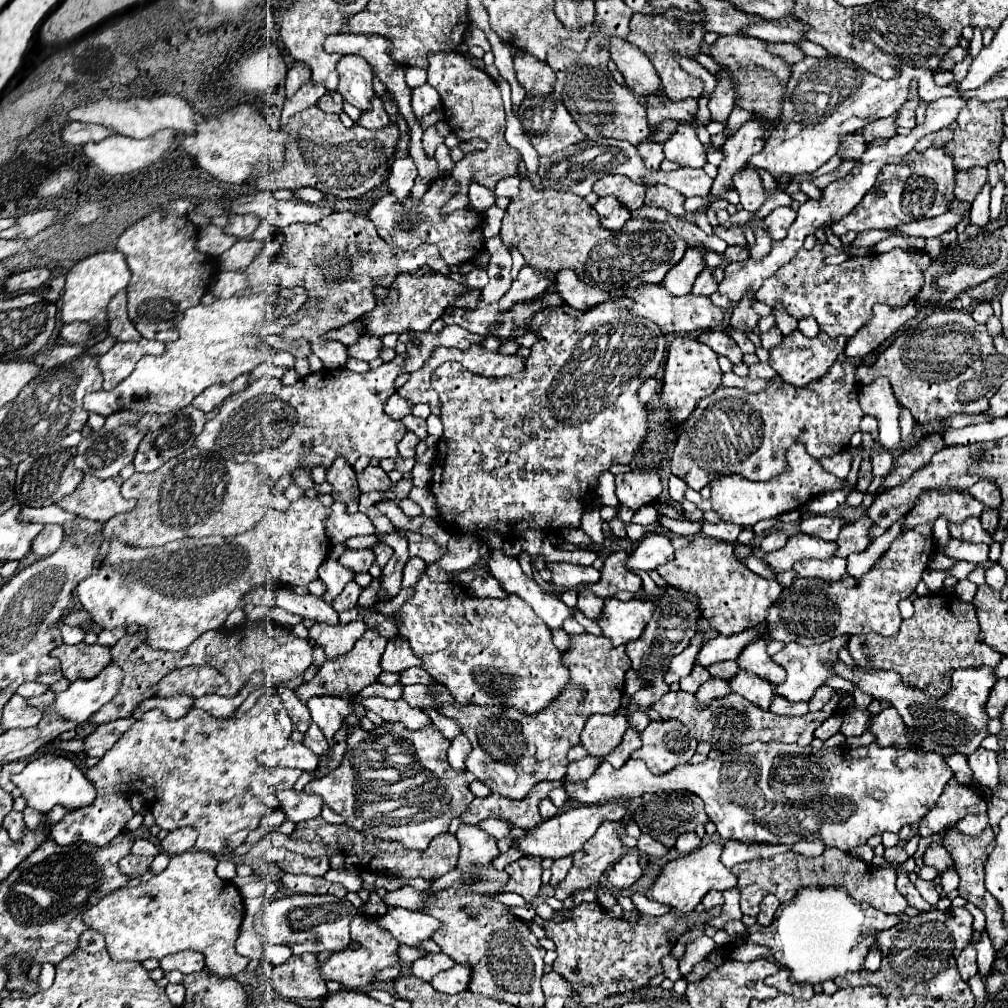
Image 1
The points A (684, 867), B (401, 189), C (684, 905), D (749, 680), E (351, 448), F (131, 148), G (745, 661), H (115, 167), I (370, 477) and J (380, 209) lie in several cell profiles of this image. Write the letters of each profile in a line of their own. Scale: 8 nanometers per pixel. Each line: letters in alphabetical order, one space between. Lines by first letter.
A C
B
D
E
F H
G
I
J

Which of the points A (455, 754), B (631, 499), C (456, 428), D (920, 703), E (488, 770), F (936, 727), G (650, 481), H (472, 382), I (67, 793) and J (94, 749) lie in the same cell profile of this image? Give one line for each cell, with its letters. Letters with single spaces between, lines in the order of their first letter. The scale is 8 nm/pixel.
A
B G
C H
D F
E
I
J

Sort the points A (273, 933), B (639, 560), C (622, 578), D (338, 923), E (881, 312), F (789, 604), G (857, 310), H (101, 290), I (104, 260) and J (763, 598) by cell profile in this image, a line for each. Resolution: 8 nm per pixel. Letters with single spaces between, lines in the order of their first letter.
A D
B
C
E
F
G
H I
J

